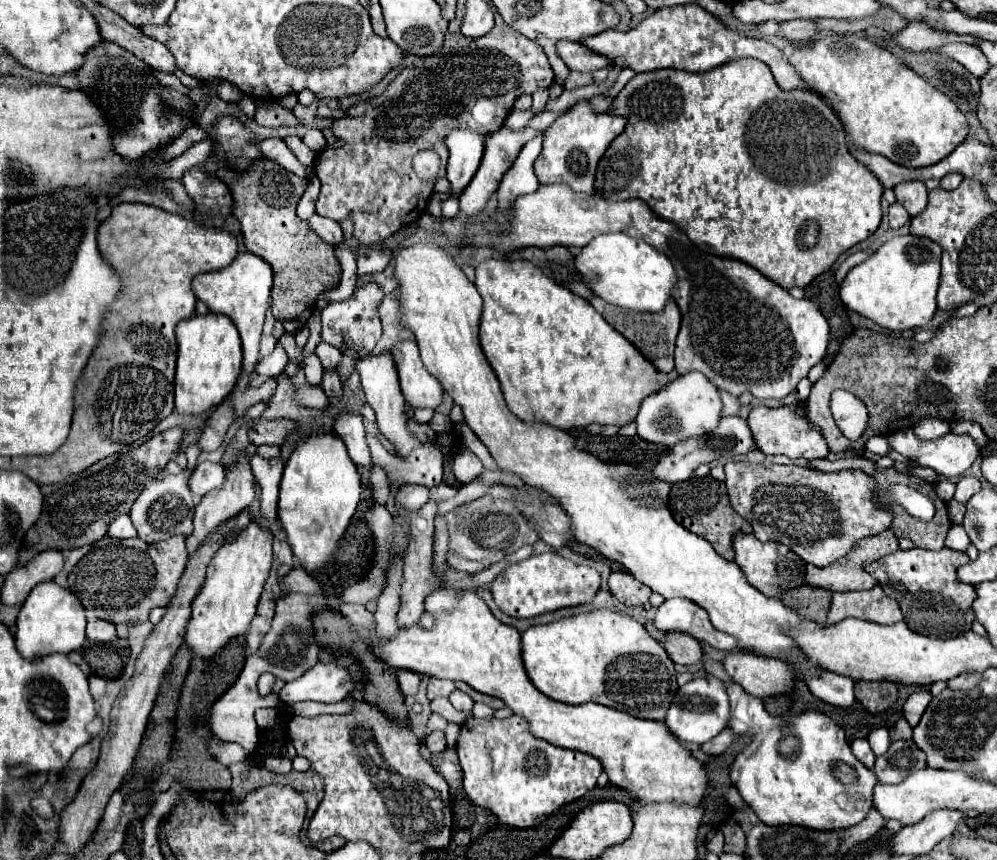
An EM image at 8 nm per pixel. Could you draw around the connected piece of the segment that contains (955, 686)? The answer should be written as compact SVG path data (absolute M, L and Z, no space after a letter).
M959 674L947 682L949 690L971 690L979 684L981 676L979 674Z

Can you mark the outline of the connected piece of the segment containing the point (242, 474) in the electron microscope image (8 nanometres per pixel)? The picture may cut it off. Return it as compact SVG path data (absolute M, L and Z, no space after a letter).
M249 456L243 458L241 462L237 462L233 468L227 470L227 476L225 476L225 484L219 492L211 492L207 496L203 496L203 500L195 506L195 516L193 516L193 534L187 538L189 542L189 554L195 552L197 546L201 546L221 524L229 522L231 518L235 518L237 514L241 514L247 506L251 506L253 498L255 498L255 478L253 478L253 472L249 468Z

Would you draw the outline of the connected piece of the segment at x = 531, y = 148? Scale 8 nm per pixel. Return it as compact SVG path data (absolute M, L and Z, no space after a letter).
M539 132L537 138L533 138L531 142L527 142L521 148L517 160L507 170L507 174L503 176L501 186L497 190L501 208L505 208L519 194L529 194L529 192L535 192L539 188L539 180L533 174L533 162L537 160L541 146L543 146L543 132Z

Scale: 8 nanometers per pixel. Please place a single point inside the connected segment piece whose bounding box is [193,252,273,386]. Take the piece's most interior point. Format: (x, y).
(241, 291)

